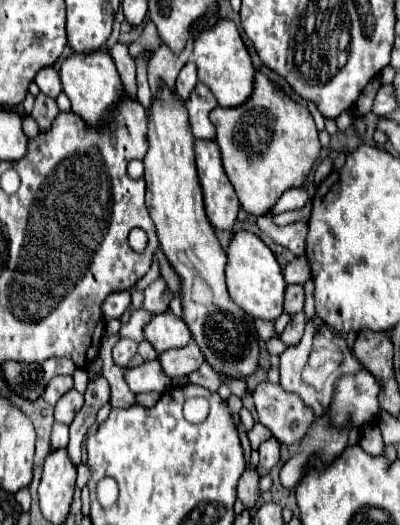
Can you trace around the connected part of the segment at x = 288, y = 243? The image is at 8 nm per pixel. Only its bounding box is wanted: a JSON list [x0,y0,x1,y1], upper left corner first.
[258,214,308,256]

